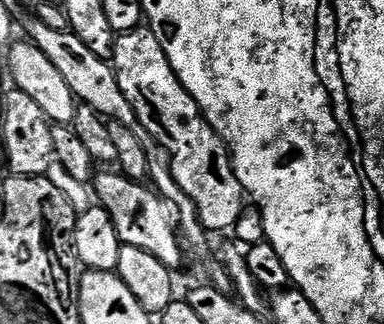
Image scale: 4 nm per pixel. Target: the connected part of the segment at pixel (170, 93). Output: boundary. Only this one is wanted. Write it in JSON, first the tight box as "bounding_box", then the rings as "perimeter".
{"bounding_box":[110,27,246,234],"perimeter":[[[141,27],[119,34],[115,38],[110,64],[116,71],[122,95],[126,95],[130,107],[134,107],[134,115],[138,115],[142,127],[146,127],[167,151],[174,179],[192,201],[194,217],[209,229],[209,234],[232,231],[230,229],[236,225],[232,217],[243,215],[246,194],[242,183],[238,183],[228,147],[212,130],[190,91],[182,87],[174,67],[170,67],[170,59],[166,59],[166,51],[162,51],[162,43],[158,43],[151,28]]]}

